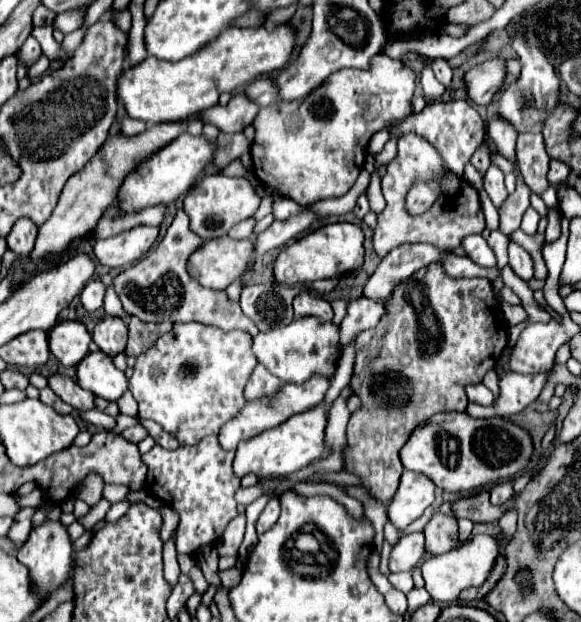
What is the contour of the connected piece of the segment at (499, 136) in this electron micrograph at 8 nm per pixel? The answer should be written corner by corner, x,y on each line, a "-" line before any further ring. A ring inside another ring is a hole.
491,118
491,122
489,122
489,136
491,136
491,142
495,144
497,152
503,158
507,158
509,162
513,162
515,168
517,168
517,156
515,156
517,132
513,128
509,128
509,124
505,124
503,120

